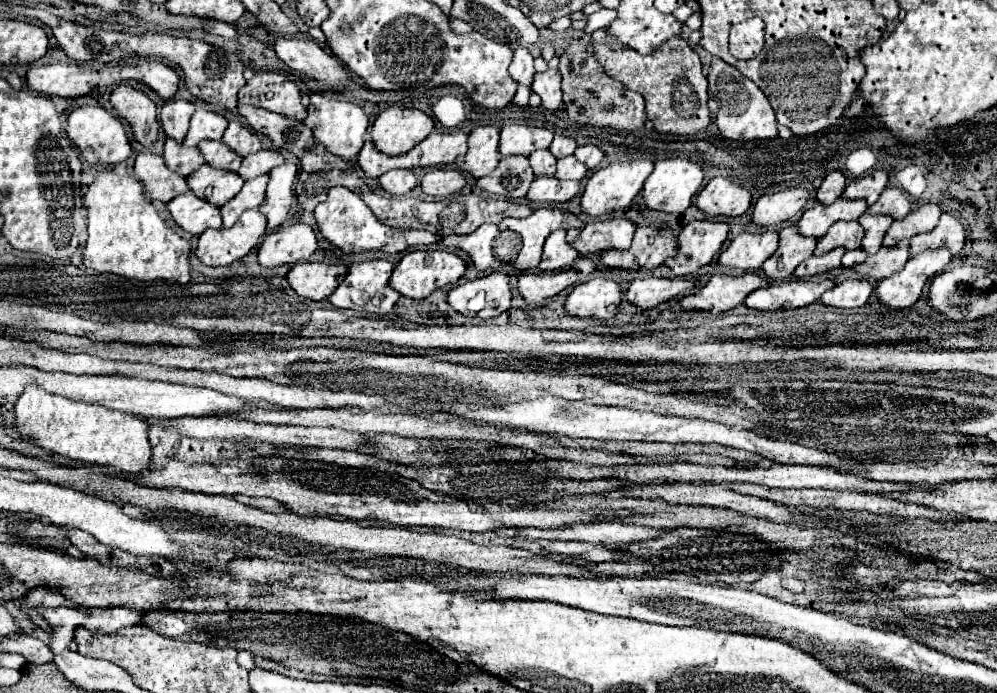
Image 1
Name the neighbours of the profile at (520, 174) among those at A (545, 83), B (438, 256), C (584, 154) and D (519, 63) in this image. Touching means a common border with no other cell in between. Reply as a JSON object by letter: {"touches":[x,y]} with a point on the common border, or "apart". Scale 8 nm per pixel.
{"A":"apart","B":"apart","C":"apart","D":"apart"}

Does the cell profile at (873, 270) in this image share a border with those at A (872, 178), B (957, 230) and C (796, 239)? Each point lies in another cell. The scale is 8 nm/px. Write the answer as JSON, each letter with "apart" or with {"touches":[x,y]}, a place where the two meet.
{"A":"apart","B":{"touches":[910,248]},"C":"apart"}

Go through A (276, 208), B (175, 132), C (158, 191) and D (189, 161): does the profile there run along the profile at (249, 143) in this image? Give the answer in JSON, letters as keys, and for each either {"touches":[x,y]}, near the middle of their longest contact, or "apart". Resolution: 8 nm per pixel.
{"A":"apart","B":"apart","C":"apart","D":"apart"}

